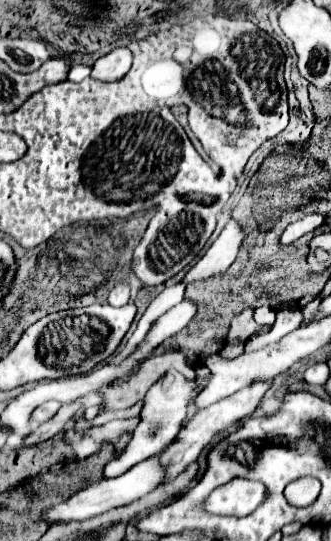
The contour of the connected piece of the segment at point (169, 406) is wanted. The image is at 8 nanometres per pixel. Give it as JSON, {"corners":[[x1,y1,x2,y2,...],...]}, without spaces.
{"corners":[[170,369,166,375,162,375,152,387,150,387,150,391,146,393,146,397,144,397,144,407,142,407,142,421,140,421,140,425,136,427,136,431,134,431,134,437,132,437,132,441,128,443,128,447,126,447,126,451,122,453,122,455,118,455,118,459,114,459,114,461,110,461,108,465,106,465,106,469,104,469,104,477,108,477,108,475,120,475,120,473,124,473,126,469,130,469,134,463,138,463,138,459,144,459,144,457,150,457,150,449,154,449,154,453,158,453,164,445,168,445,176,435,178,435,178,431,180,431,180,423,182,423,182,419,184,419,184,415,186,415,186,407,188,407,188,403,196,397,196,393,198,393,198,389,202,387,202,385,206,385,204,381,198,381,198,379,186,379,184,375,180,375,178,371,174,371,174,369]]}

